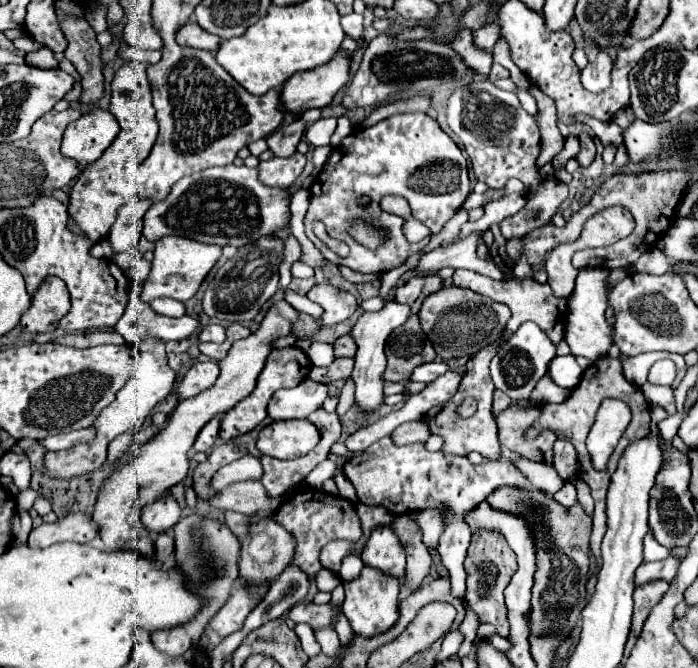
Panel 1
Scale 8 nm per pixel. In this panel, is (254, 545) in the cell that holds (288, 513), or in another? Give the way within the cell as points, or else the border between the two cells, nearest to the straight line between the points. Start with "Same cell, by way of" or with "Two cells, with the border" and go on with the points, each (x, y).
Two cells, with the border (249, 528), (258, 524), (262, 519), (271, 519), (280, 524), (280, 527), (283, 527), (284, 531), (287, 531), (288, 535), (292, 537)

